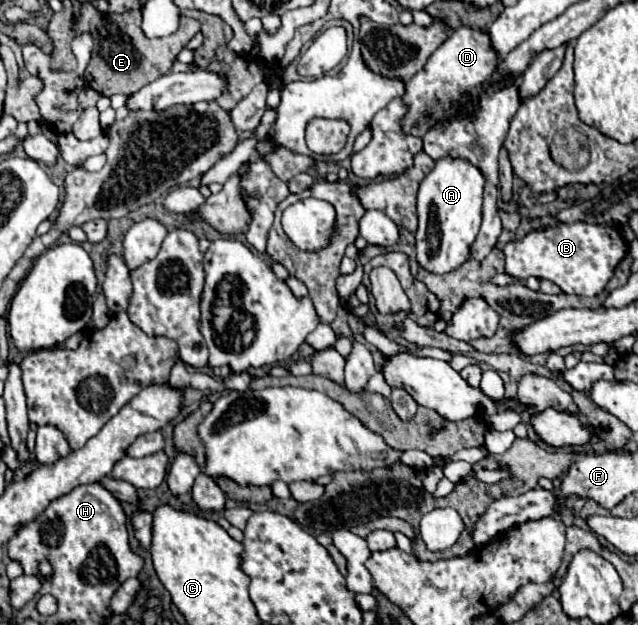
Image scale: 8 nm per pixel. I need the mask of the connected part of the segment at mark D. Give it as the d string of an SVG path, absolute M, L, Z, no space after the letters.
M470 25L458 27L428 59L426 67L416 73L404 93L404 103L408 105L408 113L402 119L402 127L406 133L422 137L444 113L450 109L452 101L460 95L478 89L486 79L492 77L498 65L498 53L492 47L490 35L484 29L470 29Z

